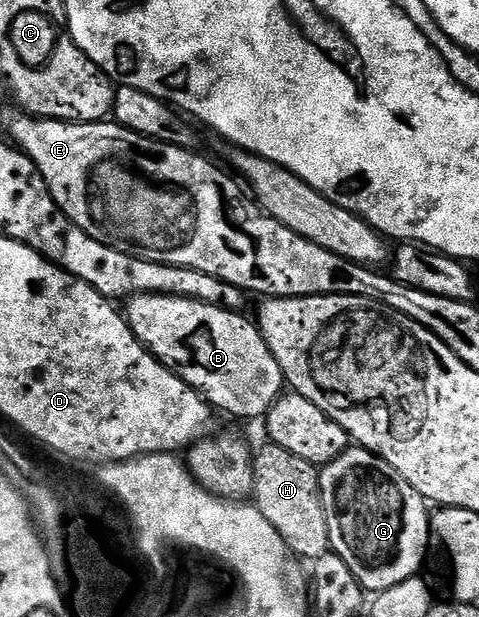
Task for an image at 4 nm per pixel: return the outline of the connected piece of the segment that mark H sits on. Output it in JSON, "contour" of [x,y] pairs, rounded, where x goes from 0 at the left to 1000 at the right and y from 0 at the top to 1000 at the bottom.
{"contour":[[[555,720],[530,737],[530,797],[528,812],[539,828],[585,862],[608,893],[641,891],[649,901],[683,896],[689,891],[685,843],[672,822],[668,762],[626,739],[610,739],[601,726]]]}

